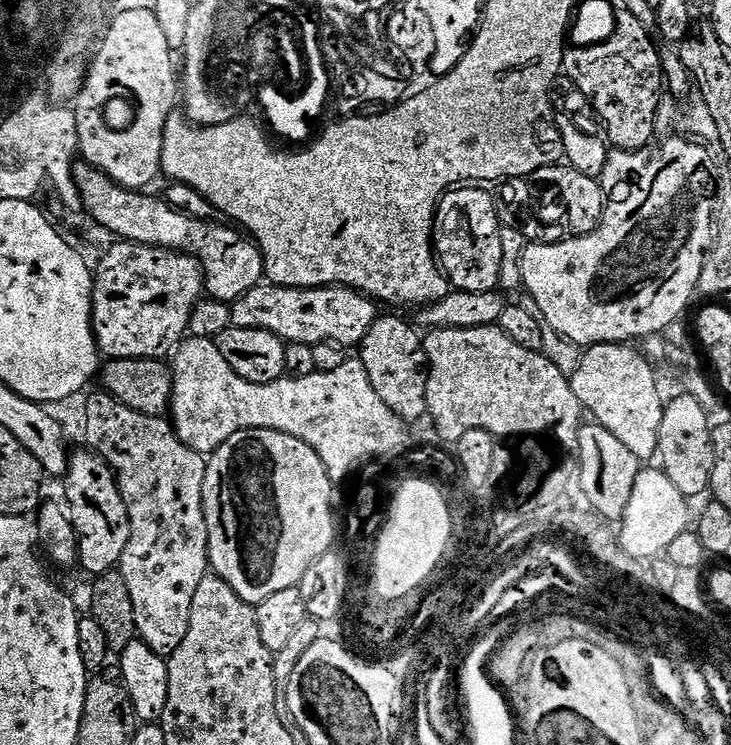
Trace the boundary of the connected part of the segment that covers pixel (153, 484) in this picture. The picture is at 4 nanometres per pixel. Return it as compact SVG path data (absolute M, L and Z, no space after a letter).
M97 390L84 408L84 436L88 439L87 447L97 452L116 475L116 484L130 518L130 542L122 554L118 569L126 578L131 601L134 602L137 637L150 646L154 654L170 657L178 646L182 646L186 630L190 630L194 594L198 594L198 584L210 572L208 522L204 513L205 457L180 441L171 419L142 414L103 390Z

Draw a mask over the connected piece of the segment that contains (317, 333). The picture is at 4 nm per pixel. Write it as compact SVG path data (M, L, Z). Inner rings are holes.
M261 282L256 288L246 290L246 294L233 300L230 307L232 327L266 330L289 344L331 342L341 346L358 346L366 338L378 315L377 301L353 288L277 288L268 282Z

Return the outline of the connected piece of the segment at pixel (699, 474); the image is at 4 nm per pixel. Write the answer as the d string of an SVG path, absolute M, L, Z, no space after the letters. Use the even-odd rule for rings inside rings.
M679 394L664 405L664 417L660 427L658 460L678 490L687 498L694 498L709 491L711 474L715 464L715 446L712 444L713 421L708 421L709 409L698 399Z

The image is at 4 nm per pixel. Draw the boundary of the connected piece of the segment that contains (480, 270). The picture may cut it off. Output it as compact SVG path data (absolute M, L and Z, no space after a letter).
M457 186L440 197L436 205L436 226L432 242L438 263L448 277L449 285L462 292L491 292L500 280L504 268L504 236L500 233L500 216L496 213L496 200L484 186Z

